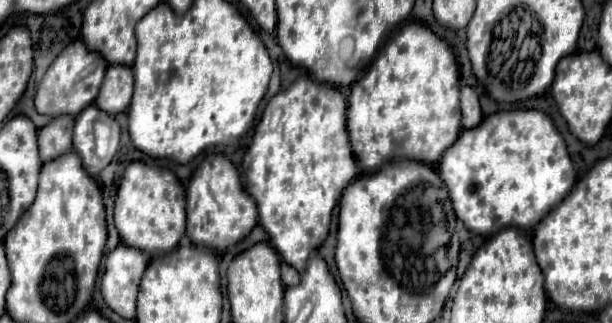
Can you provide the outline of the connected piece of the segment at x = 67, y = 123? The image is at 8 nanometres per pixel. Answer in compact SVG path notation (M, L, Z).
M73 116L53 118L43 130L39 130L39 156L41 162L55 160L63 152L71 150L71 132L75 126Z

